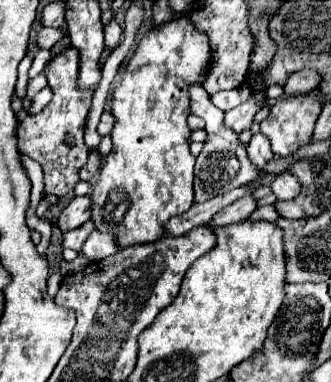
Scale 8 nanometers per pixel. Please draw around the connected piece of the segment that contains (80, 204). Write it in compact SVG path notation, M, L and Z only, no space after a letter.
M75 197L59 215L57 227L65 233L81 227L91 215L91 197Z

